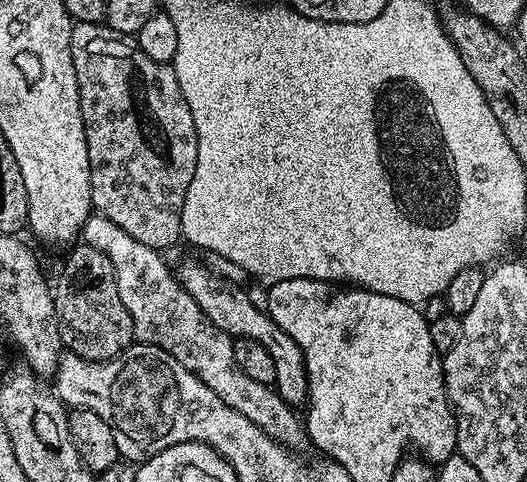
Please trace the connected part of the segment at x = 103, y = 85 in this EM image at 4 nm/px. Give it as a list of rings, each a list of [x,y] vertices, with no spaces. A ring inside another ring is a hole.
[[[104,22],[77,23],[73,27],[72,61],[90,158],[92,207],[99,215],[110,218],[114,226],[122,226],[130,238],[138,238],[138,242],[151,248],[165,250],[181,239],[182,206],[198,162],[194,118],[186,98],[182,98],[182,86],[178,86],[176,72],[171,64],[159,64],[154,58],[146,58],[129,33],[116,32]]]

